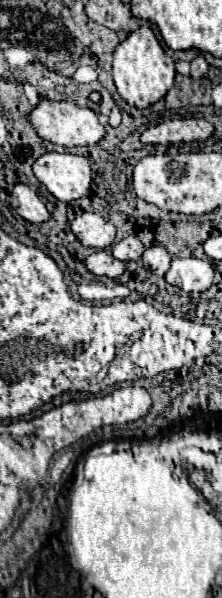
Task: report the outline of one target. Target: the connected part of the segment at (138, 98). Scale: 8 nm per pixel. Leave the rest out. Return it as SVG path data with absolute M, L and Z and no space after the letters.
M143 24L135 32L129 32L125 40L121 40L115 46L113 52L113 80L117 86L117 92L121 94L127 104L137 108L147 108L159 98L167 94L167 90L173 86L175 80L175 60L163 50L159 44L153 26Z

